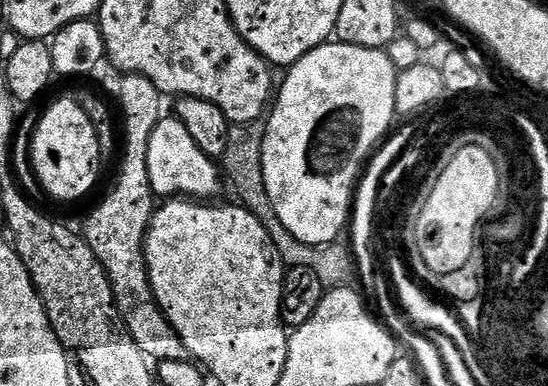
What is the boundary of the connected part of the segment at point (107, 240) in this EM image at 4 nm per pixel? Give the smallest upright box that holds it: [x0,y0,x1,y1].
[82,72,189,361]

